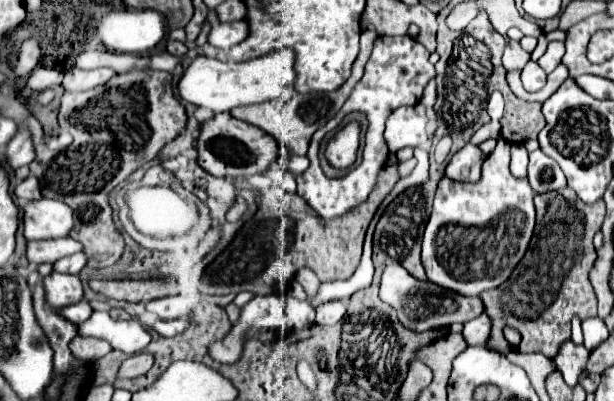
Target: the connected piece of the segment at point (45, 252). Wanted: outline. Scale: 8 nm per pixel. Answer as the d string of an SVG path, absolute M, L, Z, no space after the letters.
M58 238L58 240L42 240L42 242L28 242L28 260L36 264L44 262L56 262L64 256L72 256L76 252L82 252L84 246L74 238Z

